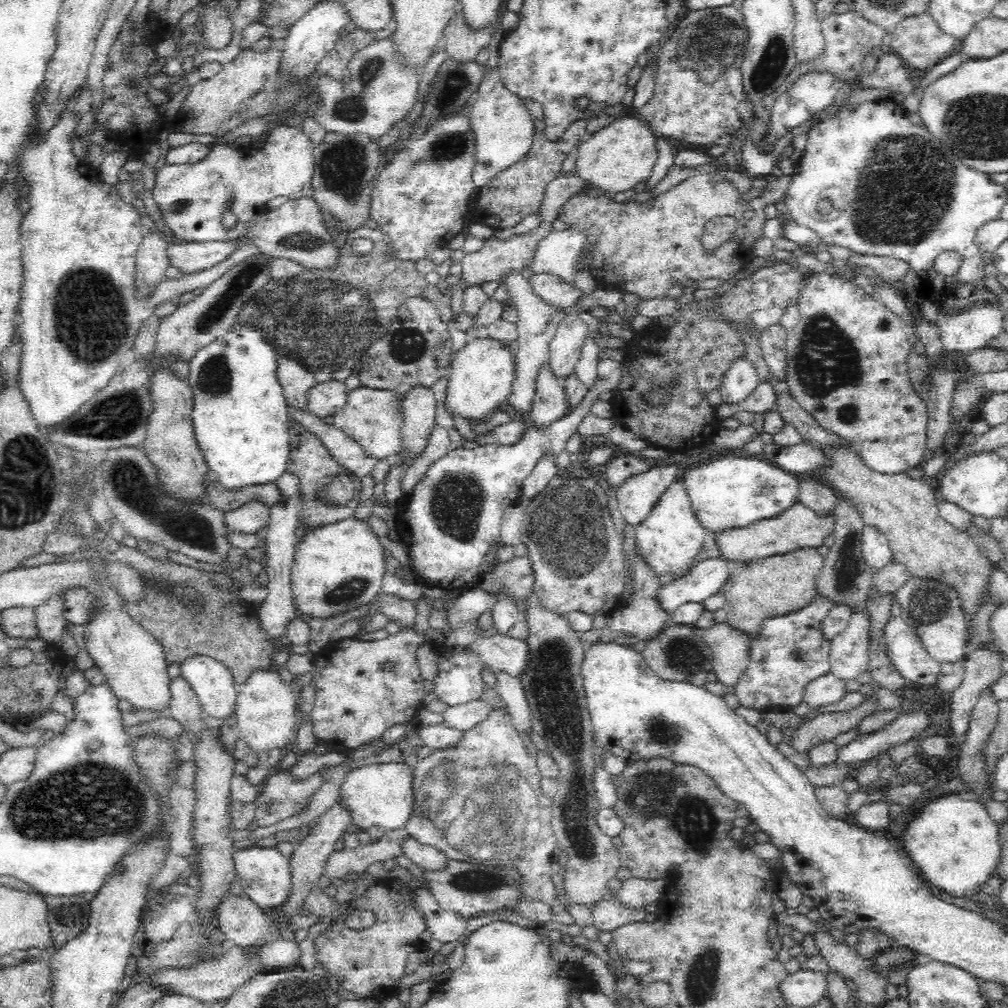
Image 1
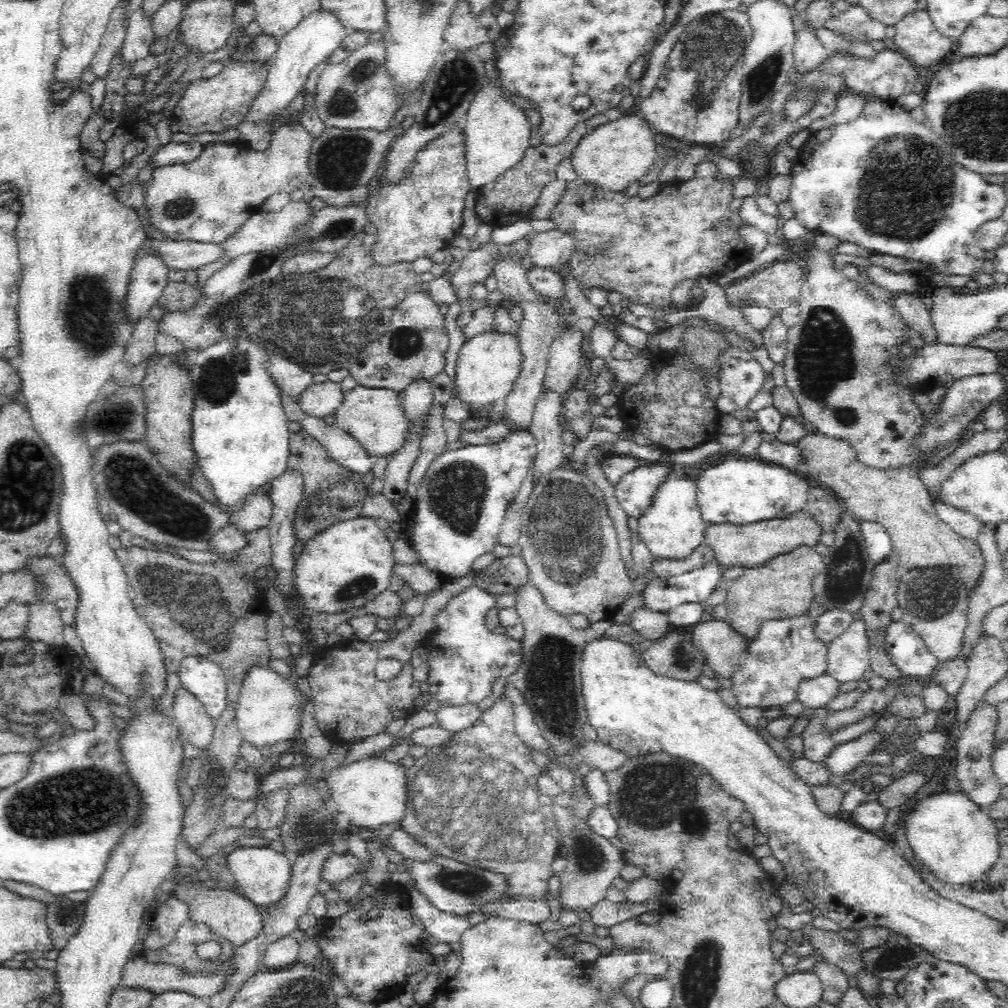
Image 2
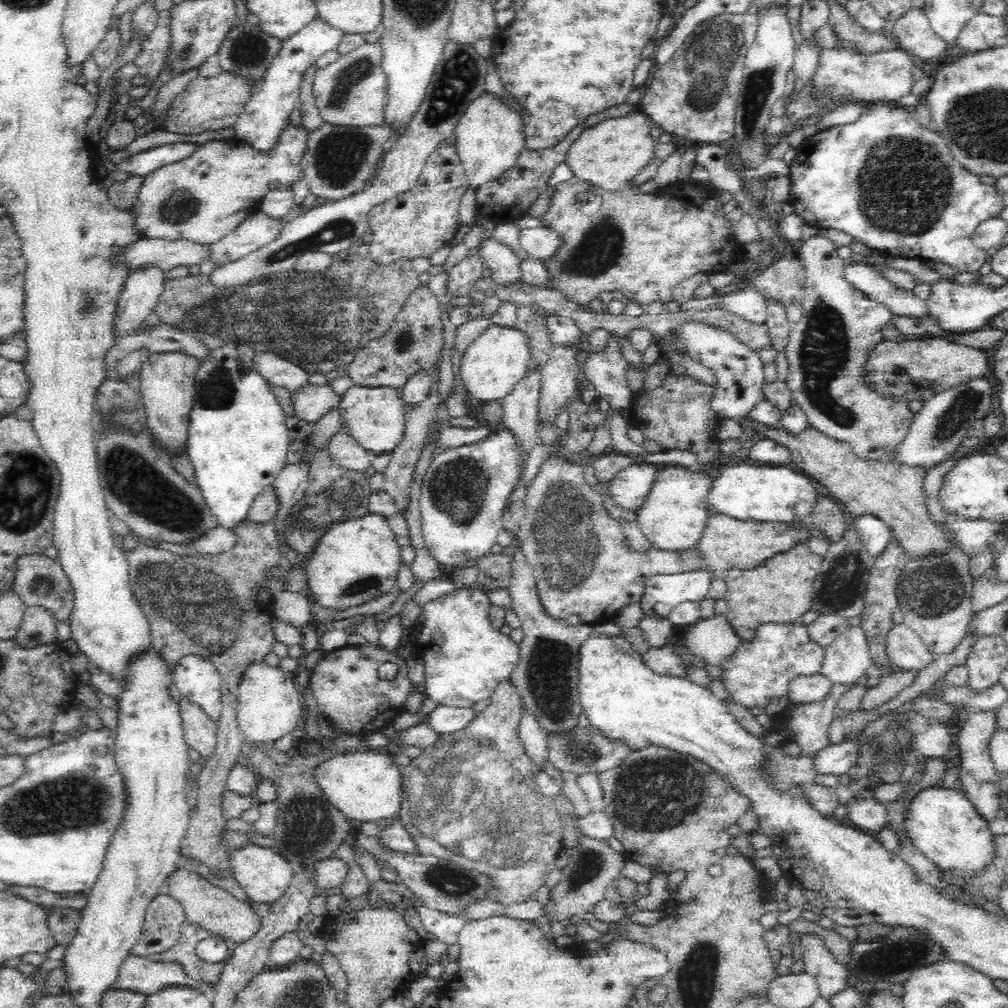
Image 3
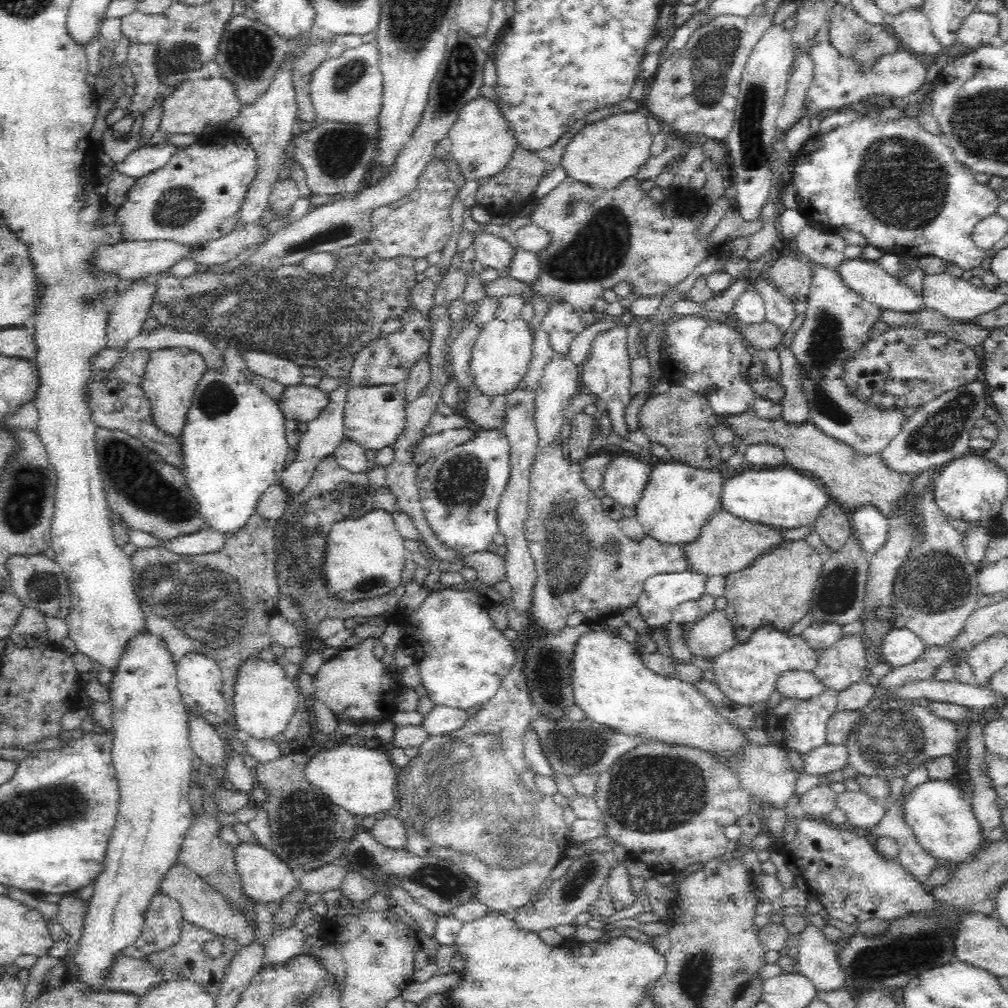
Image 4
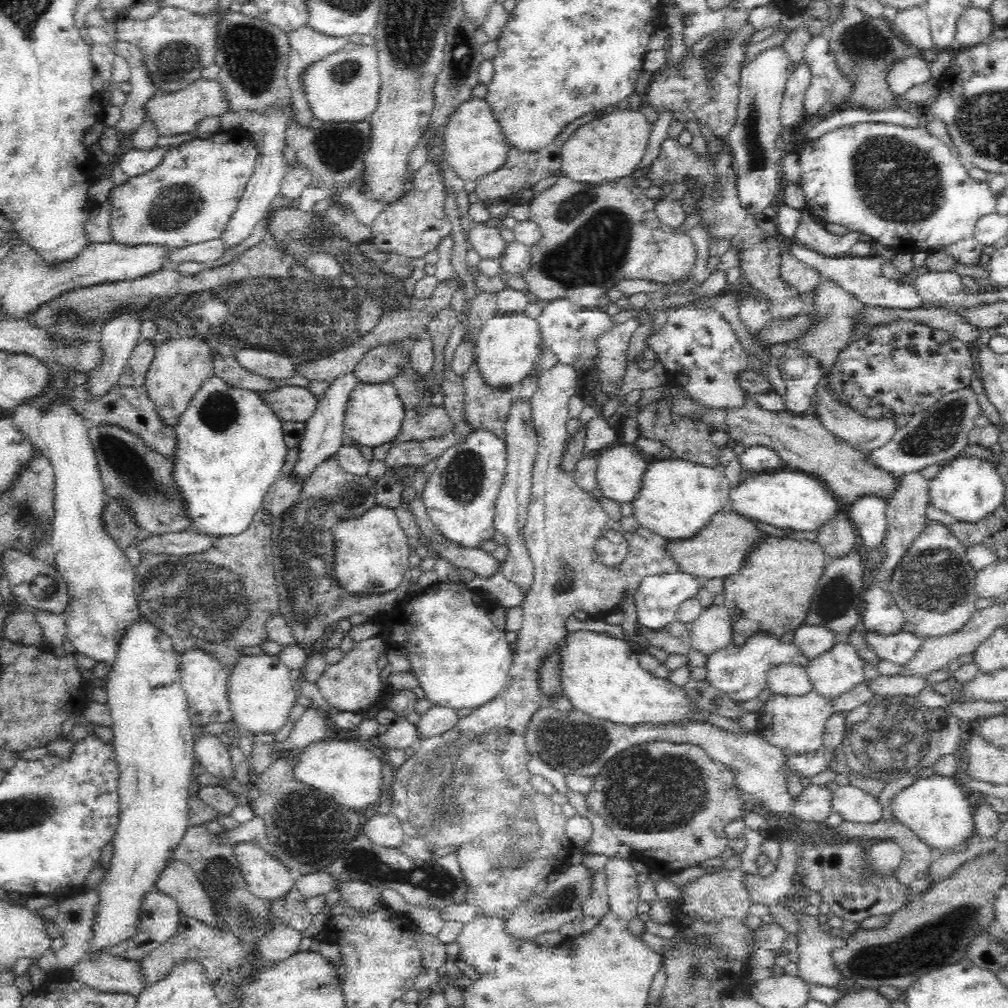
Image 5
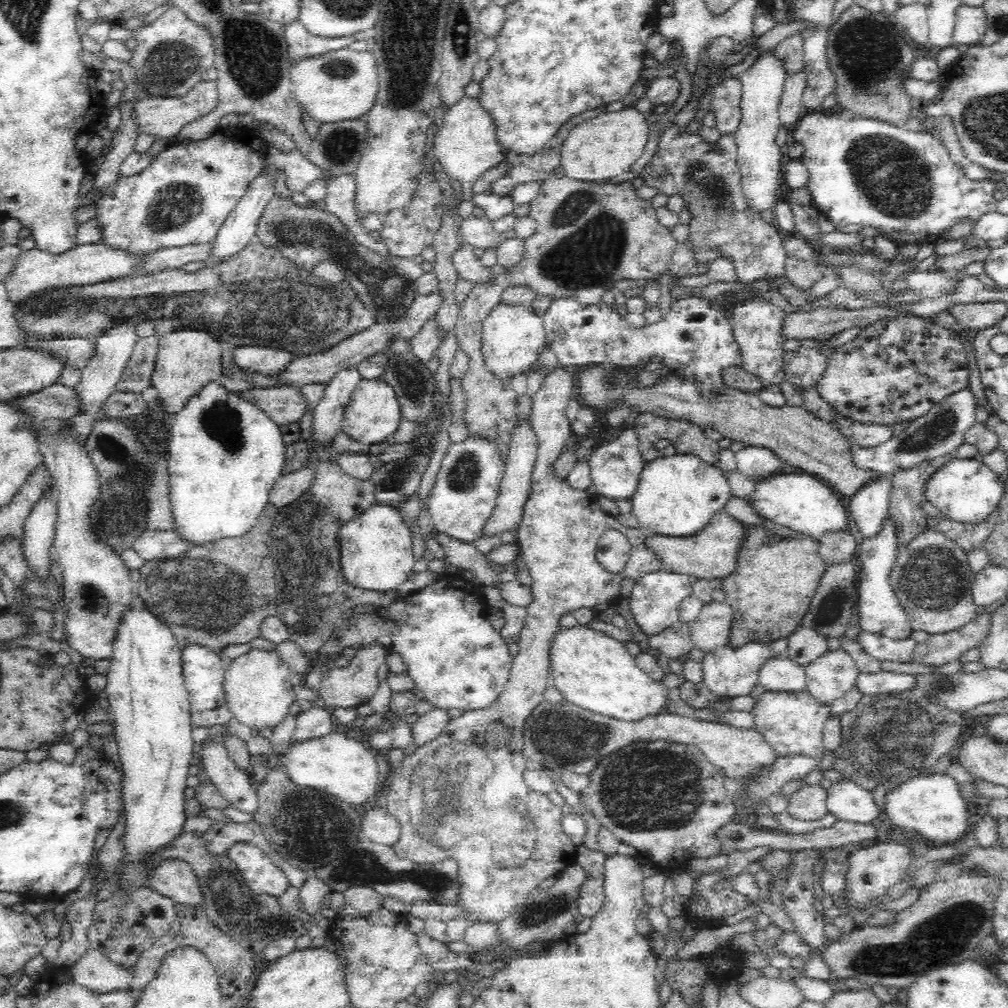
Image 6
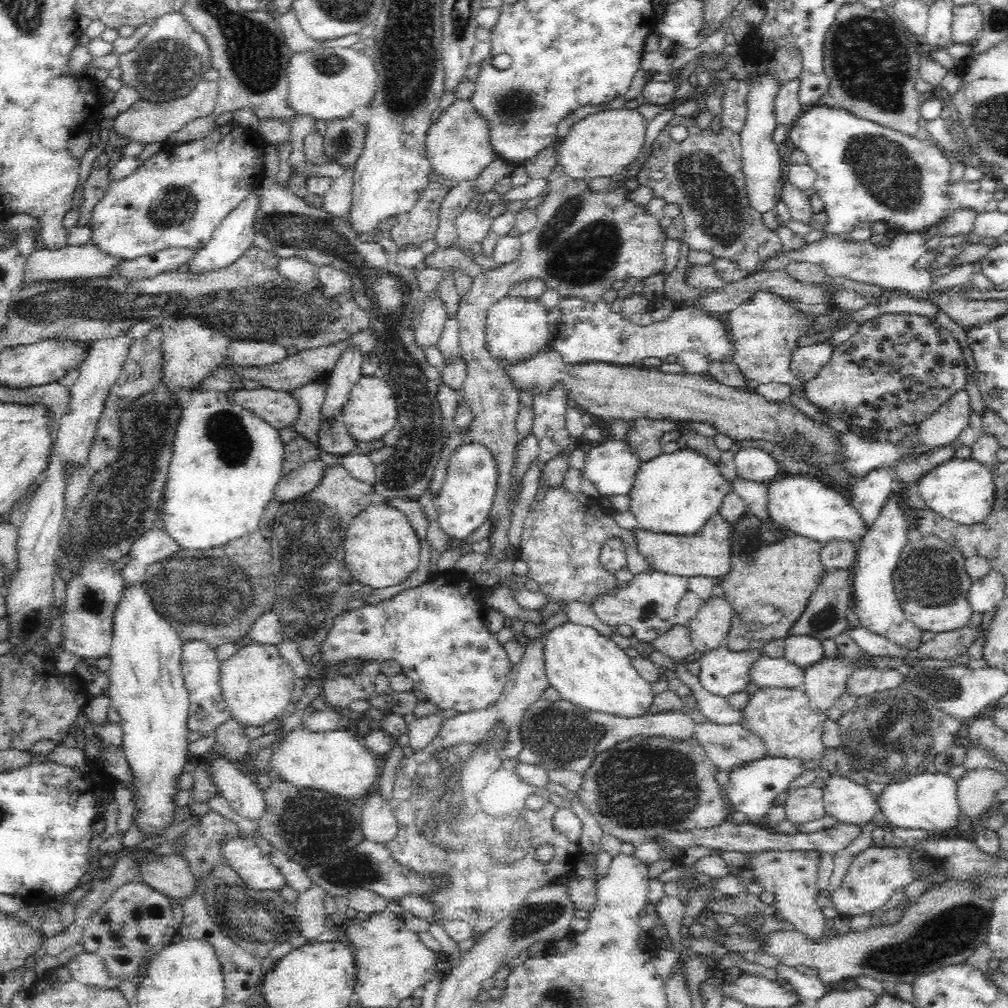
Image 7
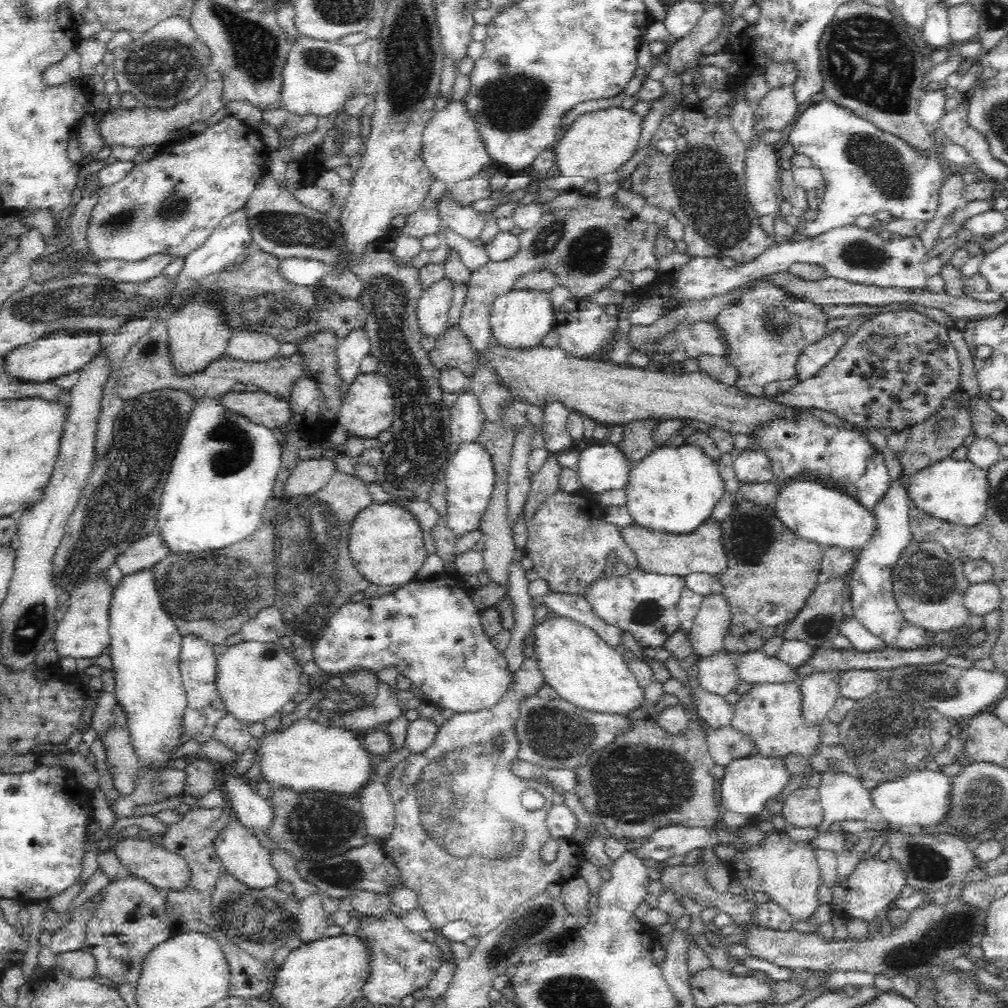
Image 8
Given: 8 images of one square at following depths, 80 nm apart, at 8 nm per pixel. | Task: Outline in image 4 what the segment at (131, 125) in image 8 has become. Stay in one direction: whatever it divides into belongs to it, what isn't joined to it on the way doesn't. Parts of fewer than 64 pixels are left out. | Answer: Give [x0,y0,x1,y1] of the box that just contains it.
[159,76,243,136]

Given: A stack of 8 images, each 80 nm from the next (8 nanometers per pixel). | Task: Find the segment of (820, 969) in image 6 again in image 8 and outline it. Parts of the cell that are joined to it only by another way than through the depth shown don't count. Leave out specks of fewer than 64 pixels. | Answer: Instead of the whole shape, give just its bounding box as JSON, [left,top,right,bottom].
[728,832,821,922]

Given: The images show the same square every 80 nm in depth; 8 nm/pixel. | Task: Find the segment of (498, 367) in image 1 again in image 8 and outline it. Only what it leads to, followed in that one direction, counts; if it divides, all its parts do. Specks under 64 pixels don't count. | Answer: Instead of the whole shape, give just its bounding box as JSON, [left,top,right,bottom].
[489,291,553,350]

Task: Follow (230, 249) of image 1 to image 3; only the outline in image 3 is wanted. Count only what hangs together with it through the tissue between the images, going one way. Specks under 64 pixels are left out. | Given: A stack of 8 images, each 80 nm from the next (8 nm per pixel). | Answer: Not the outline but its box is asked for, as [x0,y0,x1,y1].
[122,237,212,272]

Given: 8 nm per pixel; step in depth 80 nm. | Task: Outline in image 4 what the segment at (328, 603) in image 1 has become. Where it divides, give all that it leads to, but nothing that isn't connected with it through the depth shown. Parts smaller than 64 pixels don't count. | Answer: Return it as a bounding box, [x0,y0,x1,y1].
[319,509,407,604]

